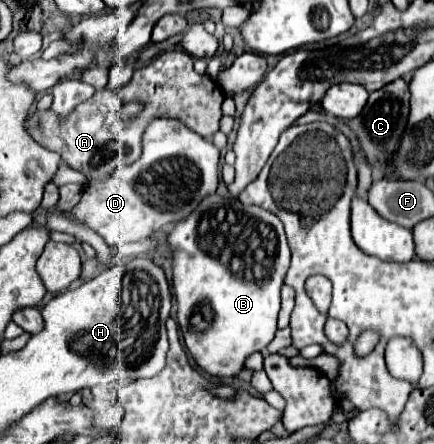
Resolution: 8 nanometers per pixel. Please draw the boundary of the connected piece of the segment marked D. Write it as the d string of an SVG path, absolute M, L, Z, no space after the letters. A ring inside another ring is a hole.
M154 119L142 139L142 157L130 167L118 167L110 177L86 185L72 215L94 229L110 247L142 241L168 223L190 215L218 187L220 151L210 139L198 137L174 119Z

